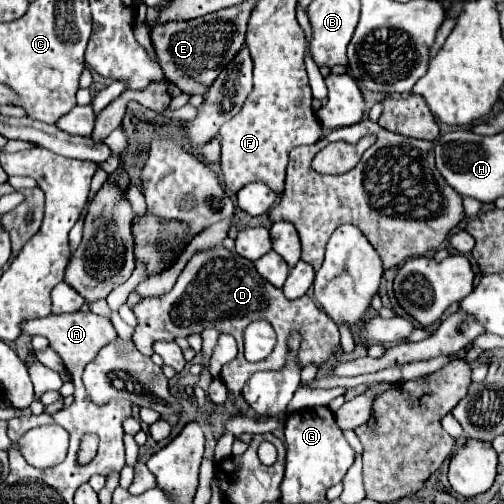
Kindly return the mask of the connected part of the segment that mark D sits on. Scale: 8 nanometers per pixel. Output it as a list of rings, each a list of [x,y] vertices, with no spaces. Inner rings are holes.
[[[224,246],[198,252],[192,256],[192,260],[186,264],[182,274],[178,276],[174,288],[168,294],[162,294],[158,298],[144,298],[134,306],[134,314],[138,318],[138,324],[134,328],[132,342],[134,346],[144,354],[152,354],[152,344],[158,340],[174,340],[178,337],[187,337],[198,330],[198,326],[208,326],[204,322],[212,322],[210,326],[228,332],[238,342],[238,356],[222,366],[220,378],[224,380],[228,392],[232,394],[232,404],[236,412],[246,414],[250,404],[242,398],[242,386],[250,380],[250,374],[260,370],[280,370],[286,366],[288,358],[288,338],[298,332],[300,334],[300,348],[298,348],[298,362],[304,368],[306,364],[322,366],[326,364],[338,350],[340,350],[340,332],[338,326],[308,298],[302,296],[298,300],[284,298],[282,290],[266,282],[254,268],[254,264],[236,252],[226,250]],[[252,320],[266,320],[272,324],[278,342],[266,360],[260,362],[248,362],[244,358],[244,346],[242,336],[246,326]]]

